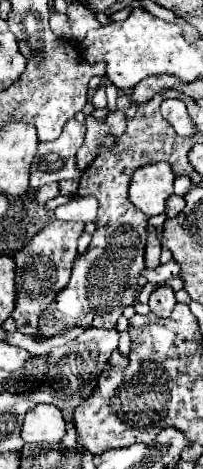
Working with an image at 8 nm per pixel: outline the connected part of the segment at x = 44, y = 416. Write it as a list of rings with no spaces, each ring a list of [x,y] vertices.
[[[35,405],[27,411],[21,437],[25,443],[59,443],[65,437],[65,421],[55,405]]]

